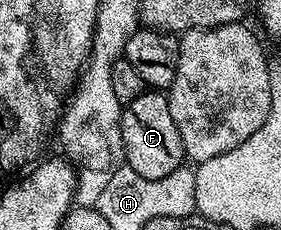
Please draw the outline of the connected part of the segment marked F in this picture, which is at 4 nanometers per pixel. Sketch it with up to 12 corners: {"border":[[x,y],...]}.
{"border":[[145,90],[125,105],[126,167],[160,180],[185,160],[169,102]]}

